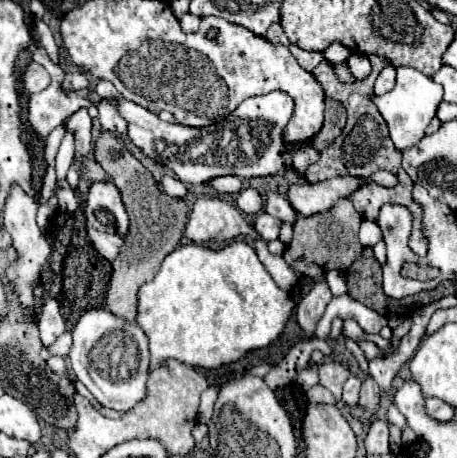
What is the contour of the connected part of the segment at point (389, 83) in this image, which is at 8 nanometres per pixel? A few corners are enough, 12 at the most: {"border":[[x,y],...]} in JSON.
{"border":[[386,66],[374,84],[374,94],[382,96],[394,88],[396,70]]}

